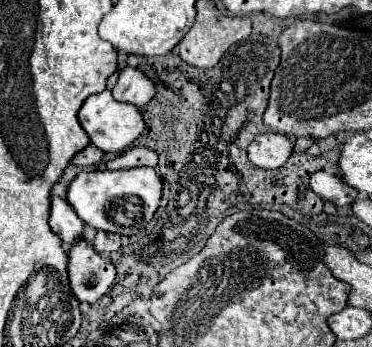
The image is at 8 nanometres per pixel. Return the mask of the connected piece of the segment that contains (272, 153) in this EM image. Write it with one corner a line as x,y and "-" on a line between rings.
260,134
248,146
248,160
258,168
280,168
292,154
292,144
282,134

